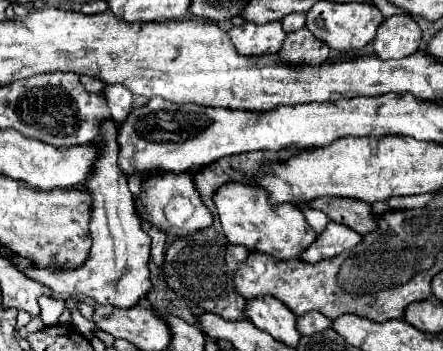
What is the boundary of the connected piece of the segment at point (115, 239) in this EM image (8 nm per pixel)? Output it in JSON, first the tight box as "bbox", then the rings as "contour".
{"bbox":[23,120,151,308],"contour":[[[111,120],[103,122],[97,142],[103,144],[103,156],[99,156],[99,168],[95,170],[95,176],[87,180],[89,194],[93,196],[93,216],[91,216],[93,248],[91,248],[89,260],[85,262],[85,266],[77,270],[51,272],[41,268],[31,268],[31,270],[25,270],[23,274],[27,278],[33,278],[35,282],[49,286],[53,292],[59,292],[59,294],[81,292],[99,304],[131,308],[151,288],[149,268],[147,268],[151,238],[141,228],[139,216],[135,212],[133,196],[127,188],[127,178],[123,176],[123,172],[117,170],[119,148],[115,144],[115,122]]]}

